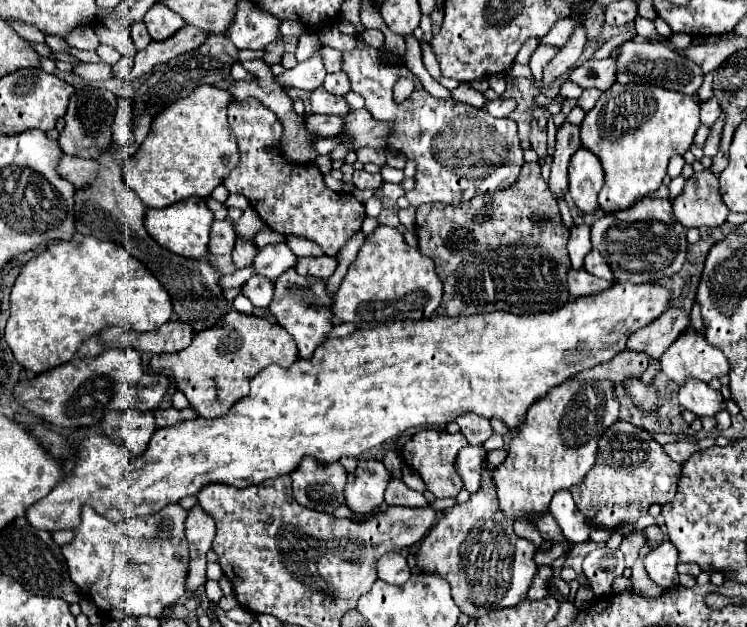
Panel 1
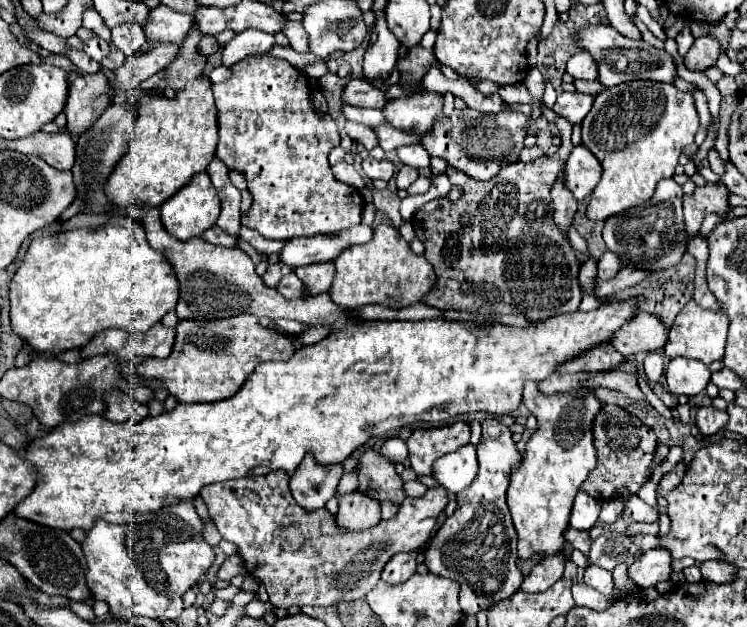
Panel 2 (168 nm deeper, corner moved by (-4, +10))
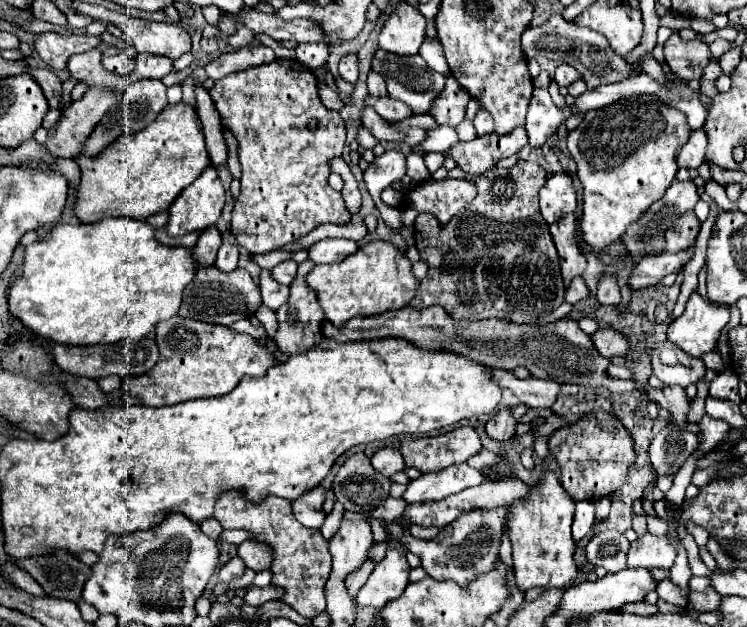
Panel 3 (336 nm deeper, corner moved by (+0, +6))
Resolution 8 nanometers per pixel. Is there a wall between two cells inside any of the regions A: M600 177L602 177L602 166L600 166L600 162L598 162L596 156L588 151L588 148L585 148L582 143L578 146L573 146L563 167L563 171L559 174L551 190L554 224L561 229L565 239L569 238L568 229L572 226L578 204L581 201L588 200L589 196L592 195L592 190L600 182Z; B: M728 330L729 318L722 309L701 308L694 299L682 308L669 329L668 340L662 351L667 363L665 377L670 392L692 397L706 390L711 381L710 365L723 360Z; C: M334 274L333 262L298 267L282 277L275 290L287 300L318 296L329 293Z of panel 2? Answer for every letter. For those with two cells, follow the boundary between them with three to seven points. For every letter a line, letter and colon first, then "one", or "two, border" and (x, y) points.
A: two, border (562, 172), (563, 185), (579, 202)
B: two, border (666, 360), (669, 357), (683, 355), (686, 358), (698, 359), (708, 367)
C: two, border (293, 270), (304, 286), (303, 296)

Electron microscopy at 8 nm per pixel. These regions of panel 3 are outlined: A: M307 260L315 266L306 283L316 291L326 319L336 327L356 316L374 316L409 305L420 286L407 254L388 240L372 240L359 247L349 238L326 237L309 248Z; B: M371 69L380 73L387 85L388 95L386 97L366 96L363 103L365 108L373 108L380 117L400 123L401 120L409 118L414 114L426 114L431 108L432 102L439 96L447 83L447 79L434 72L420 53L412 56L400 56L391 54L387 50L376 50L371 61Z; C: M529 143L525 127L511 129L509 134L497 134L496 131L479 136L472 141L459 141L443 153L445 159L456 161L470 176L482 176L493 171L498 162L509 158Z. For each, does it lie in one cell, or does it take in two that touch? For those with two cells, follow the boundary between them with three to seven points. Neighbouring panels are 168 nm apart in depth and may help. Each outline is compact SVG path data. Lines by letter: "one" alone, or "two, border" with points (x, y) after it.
A: two, border (359, 247), (337, 262), (315, 265)
B: two, border (388, 95), (399, 99), (413, 112)
C: one

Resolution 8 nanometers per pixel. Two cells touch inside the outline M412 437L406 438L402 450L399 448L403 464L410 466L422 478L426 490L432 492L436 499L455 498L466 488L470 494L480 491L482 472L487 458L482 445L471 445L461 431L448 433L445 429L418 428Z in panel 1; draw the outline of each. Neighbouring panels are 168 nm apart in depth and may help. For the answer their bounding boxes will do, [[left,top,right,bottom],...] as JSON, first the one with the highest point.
[[399,428,468,499],[456,443,486,495]]

